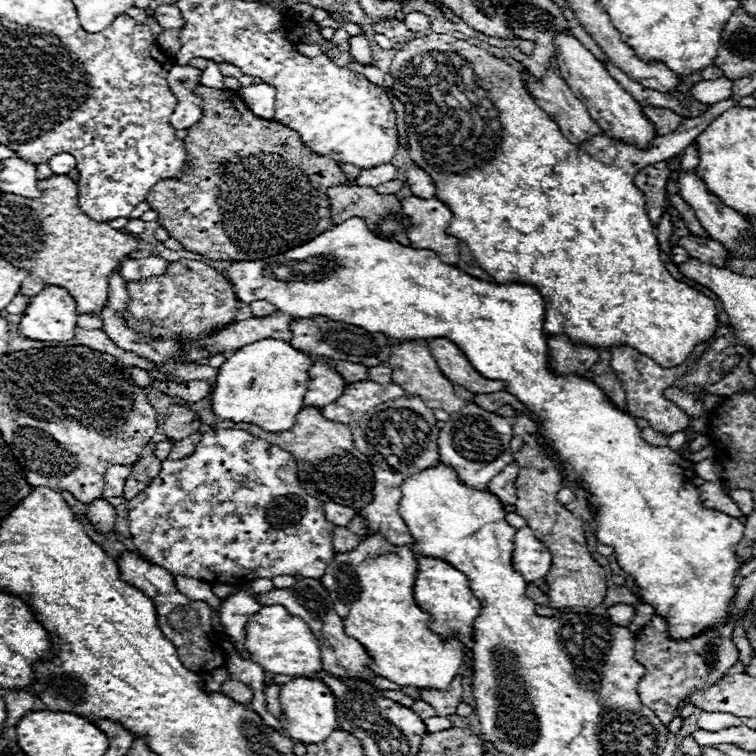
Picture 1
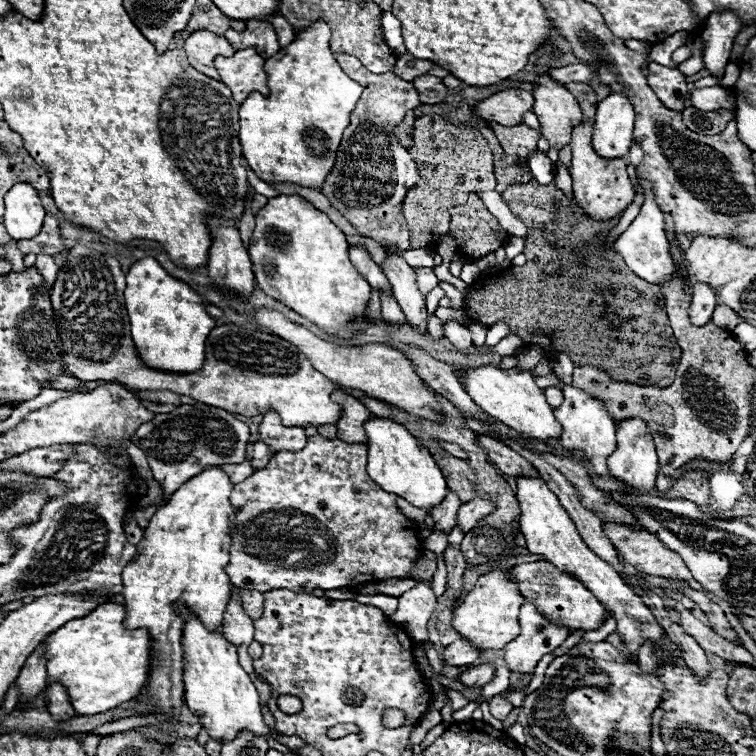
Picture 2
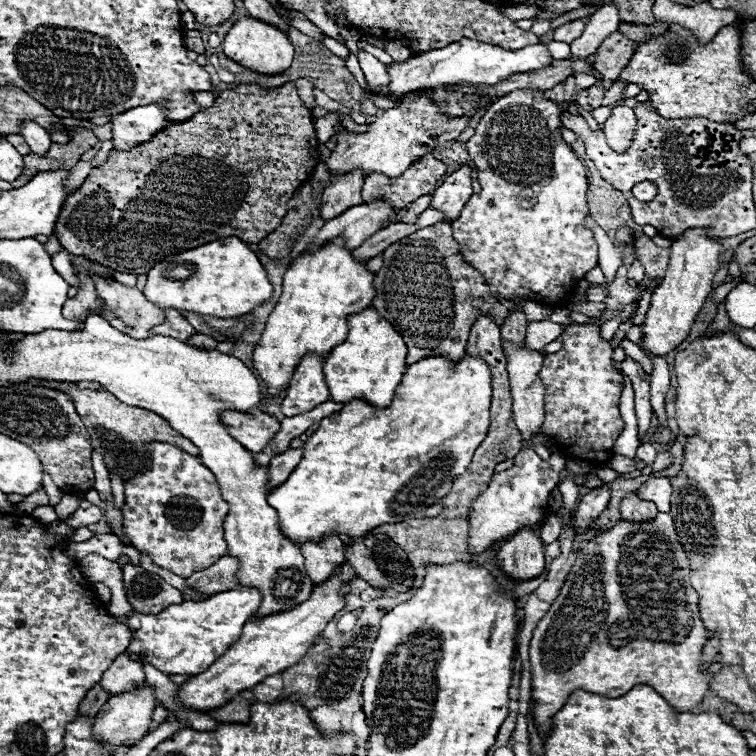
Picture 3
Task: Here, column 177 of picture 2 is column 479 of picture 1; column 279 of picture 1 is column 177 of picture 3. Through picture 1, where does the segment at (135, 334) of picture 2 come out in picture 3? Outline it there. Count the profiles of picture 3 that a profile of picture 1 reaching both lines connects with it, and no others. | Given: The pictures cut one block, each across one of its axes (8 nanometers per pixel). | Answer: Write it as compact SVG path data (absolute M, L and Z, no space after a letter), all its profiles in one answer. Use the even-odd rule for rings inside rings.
M236 236L186 250L148 272L144 296L158 308L188 310L214 318L238 318L262 306L272 296L272 284L258 256Z

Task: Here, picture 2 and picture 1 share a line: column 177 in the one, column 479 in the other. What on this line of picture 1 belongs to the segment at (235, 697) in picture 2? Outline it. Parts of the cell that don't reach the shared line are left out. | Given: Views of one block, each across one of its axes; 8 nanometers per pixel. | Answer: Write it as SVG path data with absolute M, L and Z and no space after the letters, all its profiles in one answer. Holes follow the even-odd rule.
M416 554L416 562L418 562L418 576L416 576L416 582L414 582L416 604L432 616L430 628L434 632L438 632L442 636L450 636L452 632L458 632L458 638L464 644L466 660L470 664L472 622L478 616L478 612L480 612L480 602L472 594L472 590L468 588L468 578L460 570L456 570L454 566L450 566L448 562L440 560L440 558Z

